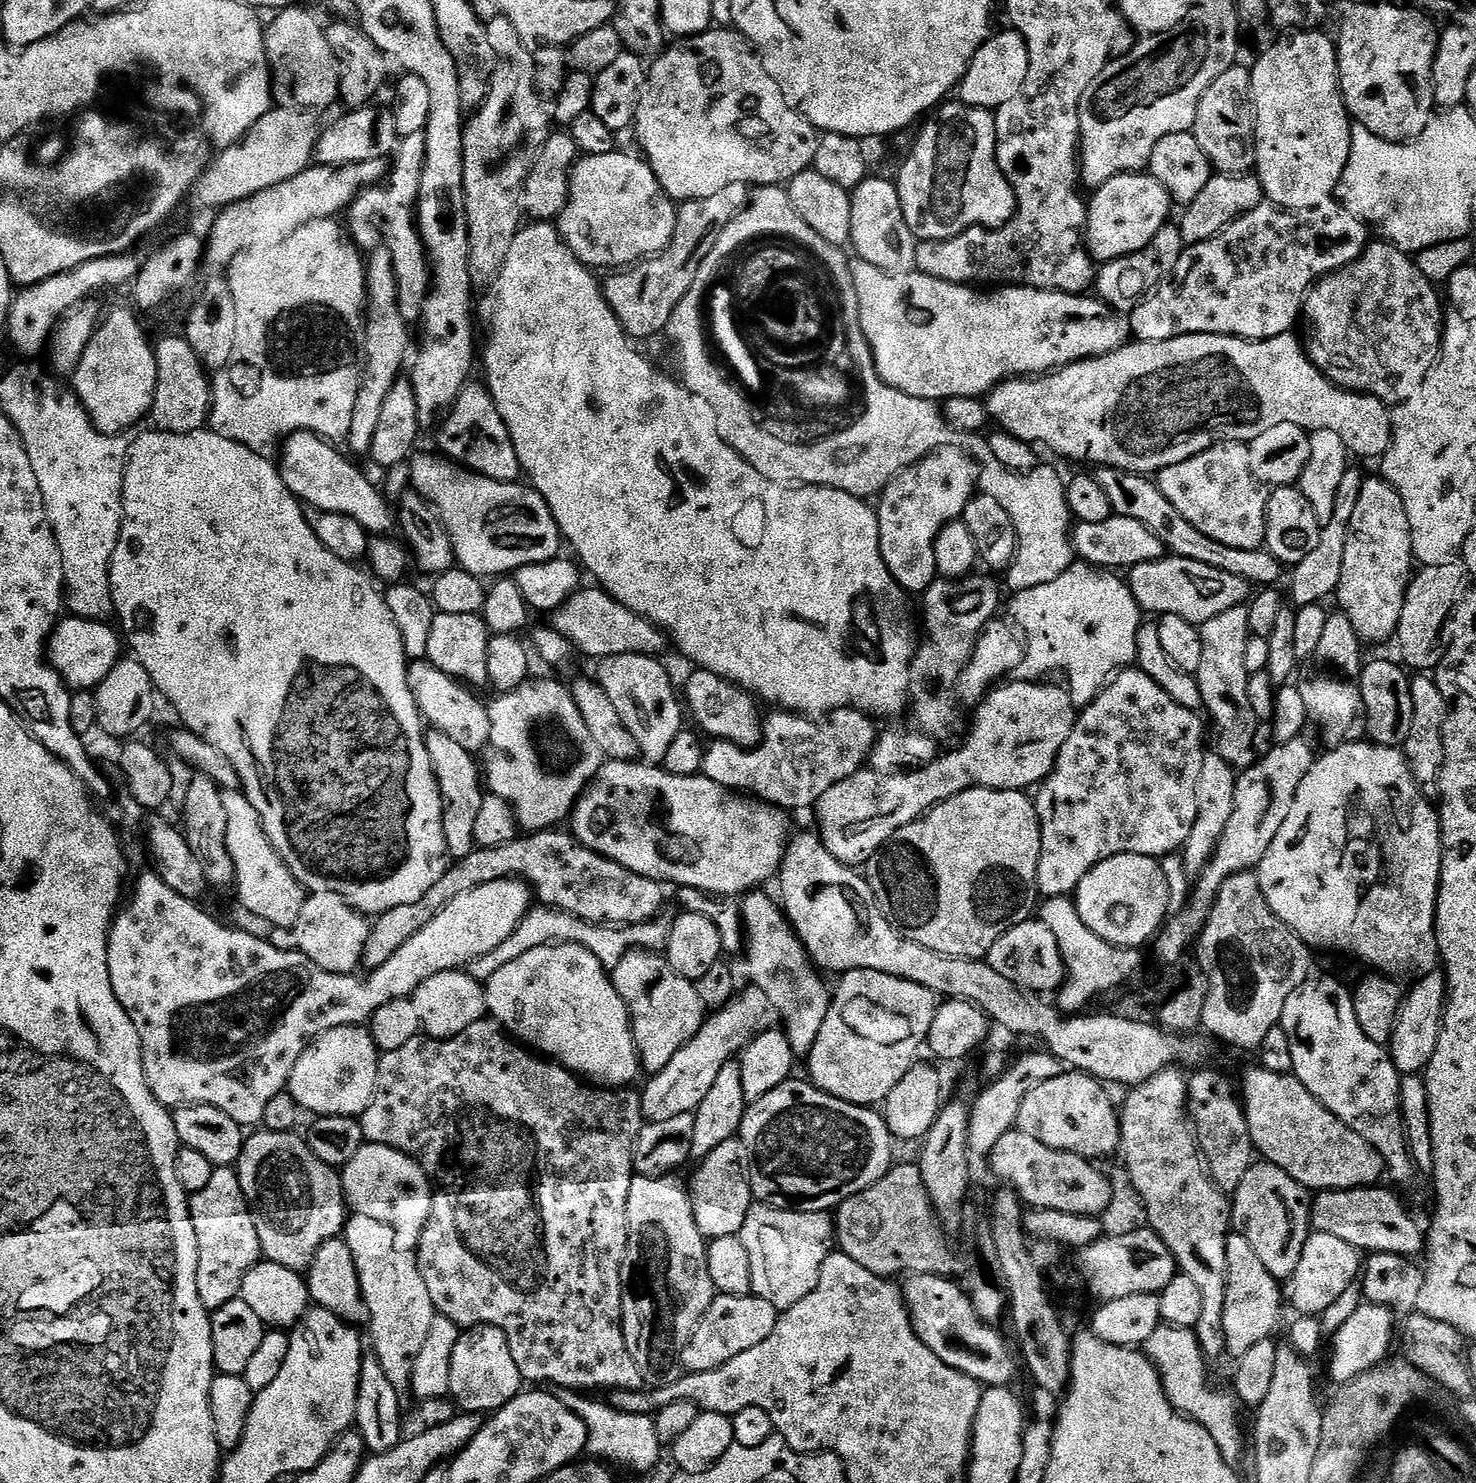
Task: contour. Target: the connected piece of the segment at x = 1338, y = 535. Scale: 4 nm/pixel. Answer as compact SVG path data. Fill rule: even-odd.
M1349 466L1346 475L1338 486L1338 502L1334 502L1334 518L1320 529L1318 547L1312 553L1306 554L1302 562L1298 562L1292 569L1292 600L1296 608L1305 608L1311 604L1318 604L1335 593L1342 578L1342 562L1346 558L1346 538L1350 530L1350 518L1354 518L1354 506L1358 506L1358 494L1362 490L1365 473L1362 474L1356 466Z

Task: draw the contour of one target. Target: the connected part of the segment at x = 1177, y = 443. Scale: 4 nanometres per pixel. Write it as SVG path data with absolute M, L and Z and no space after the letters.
M1190 334L1189 336L1175 336L1162 342L1125 343L1123 348L1111 352L1105 356L1092 356L1089 360L1079 360L1073 364L1067 364L1065 368L1055 369L1047 374L1041 374L1035 378L1013 378L997 388L993 388L986 397L988 414L993 421L996 420L1001 429L1025 440L1027 444L1041 446L1045 444L1053 448L1060 456L1069 456L1072 460L1085 460L1091 466L1107 466L1109 468L1121 468L1127 472L1141 474L1158 474L1163 468L1174 466L1178 462L1186 462L1206 450L1210 450L1215 444L1234 444L1237 442L1251 442L1258 438L1258 434L1266 434L1279 424L1293 424L1307 430L1309 433L1318 430L1334 430L1348 447L1349 453L1356 456L1383 457L1388 447L1392 445L1392 412L1389 405L1382 403L1378 398L1366 396L1359 392L1349 392L1336 387L1332 381L1327 380L1322 373L1312 365L1312 359L1308 357L1305 345L1295 340L1295 335L1275 336L1269 340L1243 340L1240 336L1219 336L1218 334Z

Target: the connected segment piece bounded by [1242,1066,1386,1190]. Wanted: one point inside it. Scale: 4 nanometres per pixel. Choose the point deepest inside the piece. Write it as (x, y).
(1293, 1131)

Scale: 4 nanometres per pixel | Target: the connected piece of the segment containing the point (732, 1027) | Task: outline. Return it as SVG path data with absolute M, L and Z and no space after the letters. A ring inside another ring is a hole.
M748 986L743 992L744 989L733 996L732 1001L719 1012L711 1013L698 1034L694 1034L694 1038L690 1038L690 1042L686 1042L686 1046L682 1046L674 1058L670 1058L668 1065L661 1072L655 1073L649 1079L652 1081L642 1088L640 1101L647 1123L666 1122L670 1118L678 1118L678 1114L695 1113L702 1098L706 1098L710 1086L714 1086L722 1066L733 1063L744 1047L769 1027L768 995L755 986Z

